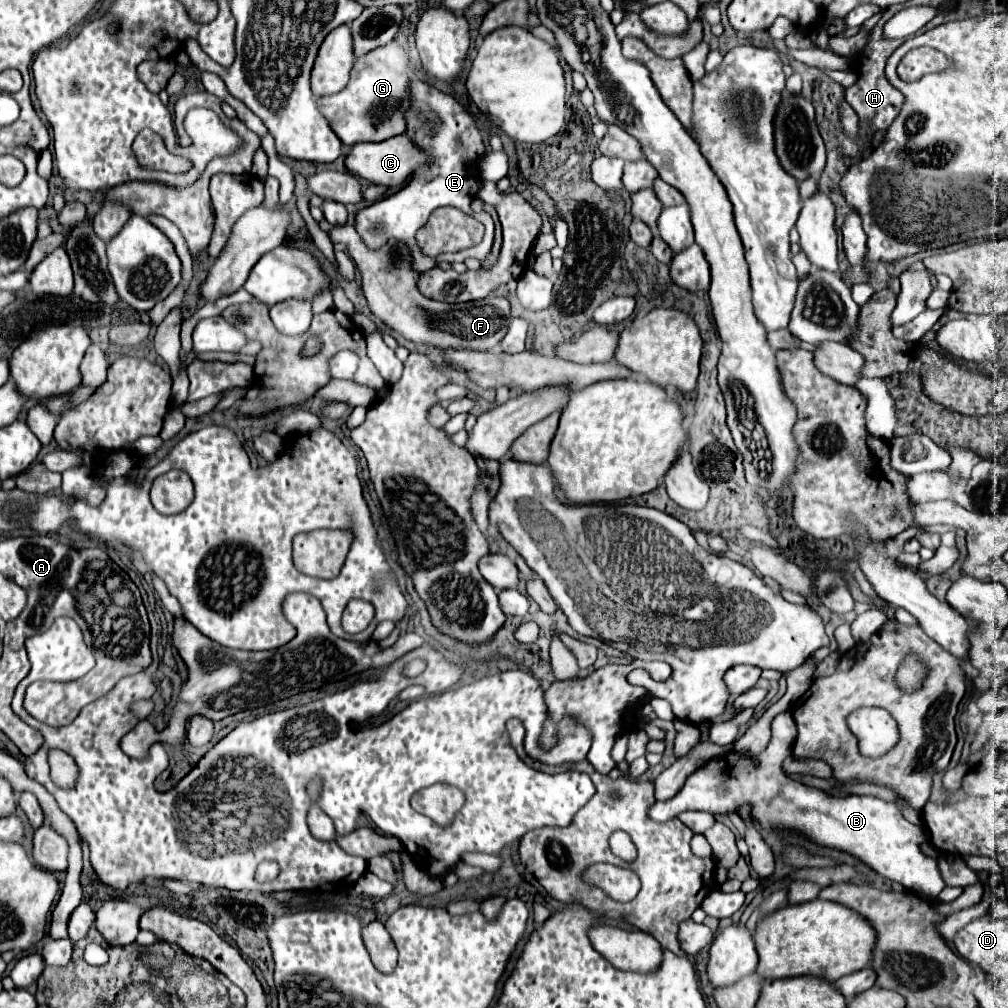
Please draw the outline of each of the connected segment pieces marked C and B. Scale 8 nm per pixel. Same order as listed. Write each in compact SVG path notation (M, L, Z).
M404 134L394 136L392 140L384 140L384 142L358 142L350 148L344 164L348 168L348 172L356 174L358 178L370 182L370 184L380 184L386 188L394 188L394 186L402 186L402 182L406 182L406 178L416 170L416 166L424 166L428 162L428 156L418 150L410 140L406 140Z
M786 710L772 720L772 740L756 754L748 756L742 752L726 752L716 756L696 772L692 772L680 792L652 806L650 816L654 820L670 820L686 810L702 810L710 814L738 812L740 806L750 806L750 818L758 820L762 828L770 832L798 832L810 842L834 848L864 862L882 878L900 882L904 888L924 896L936 898L946 886L938 864L920 852L920 844L928 838L924 826L910 824L898 810L896 804L884 802L876 796L828 796L824 790L794 782L782 770L782 762L792 756L792 744L796 740L796 724L792 714Z

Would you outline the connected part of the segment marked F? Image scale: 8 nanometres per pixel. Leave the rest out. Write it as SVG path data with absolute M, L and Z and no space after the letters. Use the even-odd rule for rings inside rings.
M354 226L332 228L332 230L328 230L328 236L330 236L332 244L342 242L348 248L350 258L354 260L354 264L356 264L356 268L360 272L362 290L364 290L364 296L366 296L366 300L370 304L370 310L386 326L390 326L392 330L400 332L404 338L408 338L412 342L420 342L420 344L432 344L436 348L486 348L486 350L492 350L506 336L508 326L510 326L510 302L508 302L506 296L492 294L492 296L488 296L484 300L476 300L476 302L468 302L468 304L442 304L442 302L428 300L416 288L418 274L414 274L412 268L410 268L410 254L408 254L404 244L392 240L384 248L372 252L372 250L368 250L364 246L364 242L360 240L360 236L358 236Z

